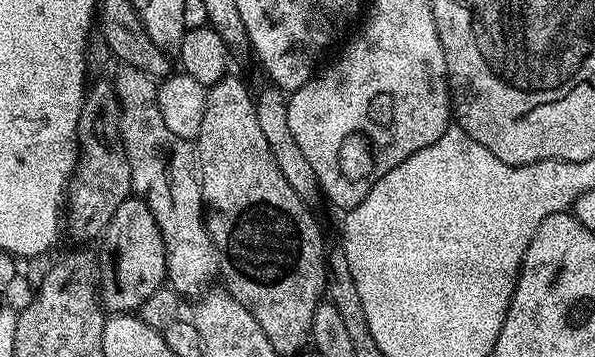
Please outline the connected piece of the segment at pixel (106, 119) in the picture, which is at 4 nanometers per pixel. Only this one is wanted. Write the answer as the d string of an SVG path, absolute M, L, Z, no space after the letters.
M112 80L92 82L86 92L83 111L79 115L77 132L79 152L77 169L69 183L67 194L67 229L73 232L77 243L89 243L92 237L100 238L111 223L119 203L133 193L131 163L127 163L127 151L121 134L121 104Z

